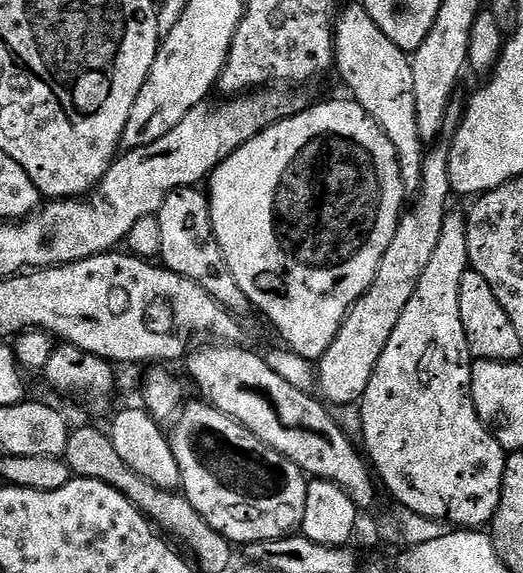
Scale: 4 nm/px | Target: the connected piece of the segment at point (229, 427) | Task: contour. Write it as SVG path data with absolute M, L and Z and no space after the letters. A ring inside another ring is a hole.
M204 400L196 401L186 401L181 407L181 415L173 423L169 434L175 460L179 460L181 490L186 500L192 504L195 512L199 512L199 516L203 516L203 520L207 520L207 524L211 524L211 528L215 528L215 532L234 544L262 542L292 535L301 525L307 504L306 475L301 473L294 462L243 428L243 424L219 412Z

